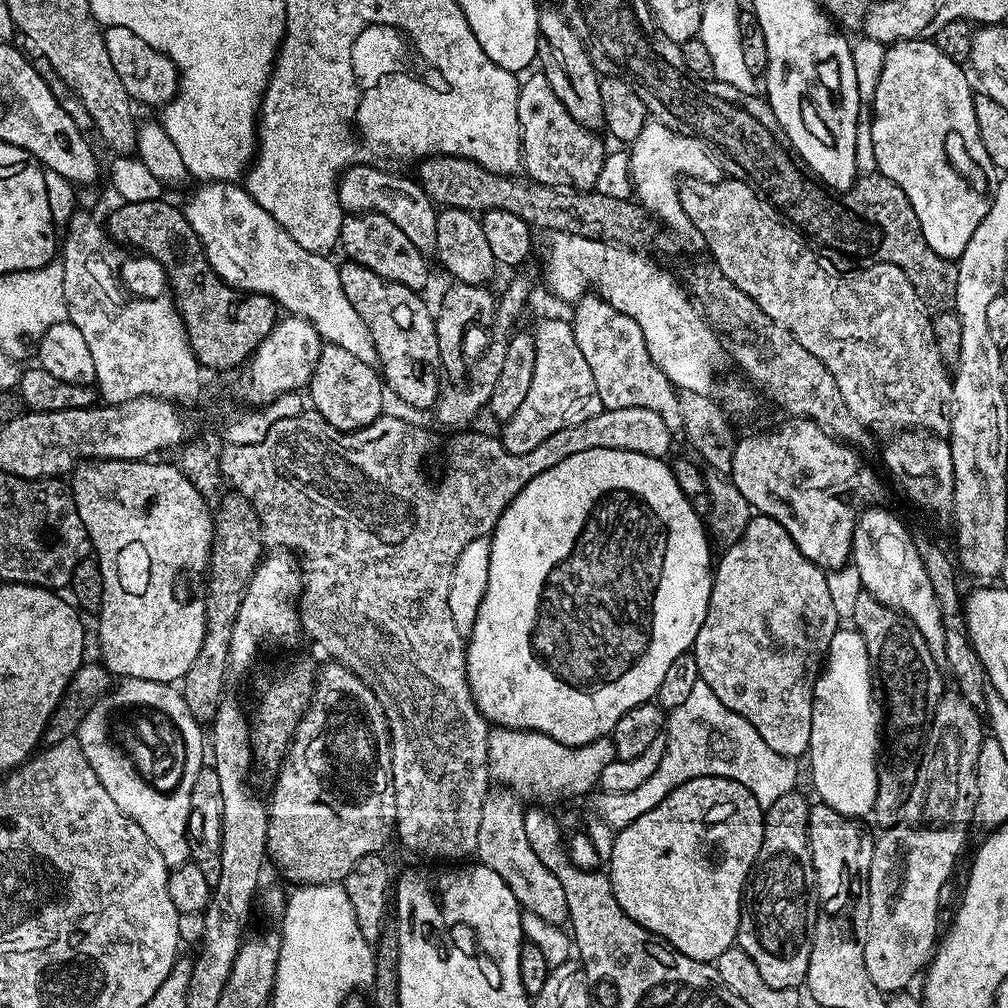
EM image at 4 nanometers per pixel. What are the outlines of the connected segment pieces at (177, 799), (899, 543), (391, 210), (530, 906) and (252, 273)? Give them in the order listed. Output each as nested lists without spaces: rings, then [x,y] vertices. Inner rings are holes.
[[[124,680],[109,690],[101,698],[101,701],[132,700],[134,702],[136,700],[136,702],[142,702],[142,698],[144,698],[144,702],[150,702],[150,704],[160,706],[166,712],[170,712],[172,720],[178,722],[178,726],[182,728],[182,732],[186,734],[186,740],[188,740],[188,770],[186,770],[188,774],[184,776],[182,788],[174,796],[152,794],[136,778],[136,774],[130,770],[130,766],[124,760],[106,760],[108,756],[104,756],[104,754],[108,752],[108,748],[104,746],[102,732],[96,730],[98,728],[96,726],[96,710],[98,710],[98,705],[90,706],[86,718],[82,718],[80,729],[76,731],[75,737],[80,741],[82,754],[86,754],[86,762],[90,762],[90,766],[94,766],[94,774],[98,774],[98,782],[102,782],[102,786],[106,786],[106,794],[110,794],[110,798],[114,798],[114,802],[118,802],[118,810],[122,810],[135,824],[142,826],[146,838],[150,838],[150,842],[154,842],[154,846],[160,851],[162,858],[168,865],[186,864],[190,860],[188,854],[190,790],[194,790],[194,778],[198,778],[200,769],[206,760],[206,736],[205,733],[204,736],[200,733],[203,732],[201,725],[196,723],[196,719],[193,718],[186,706],[183,695],[173,685],[159,684],[158,682],[150,682],[149,680]]]
[[[868,506],[857,515],[852,535],[851,567],[858,570],[863,591],[895,612],[909,616],[918,626],[918,634],[926,638],[928,649],[934,654],[943,653],[943,622],[934,588],[923,565],[922,558],[914,548],[912,533],[892,512],[884,508]]]
[[[353,164],[345,168],[336,186],[340,207],[348,214],[377,212],[390,218],[390,222],[394,222],[394,226],[398,226],[398,230],[402,230],[402,234],[406,234],[420,252],[431,253],[436,247],[437,205],[420,189],[415,179],[407,180],[380,168],[383,167],[372,164]]]
[[[496,786],[489,791],[482,806],[482,823],[478,826],[478,846],[475,855],[479,863],[490,866],[506,886],[510,886],[510,894],[520,903],[523,911],[538,914],[538,918],[546,918],[546,922],[563,925],[568,918],[566,906],[566,890],[558,883],[558,877],[551,869],[542,866],[538,854],[530,850],[530,841],[526,838],[524,825],[525,805],[521,797],[511,788]]]
[[[209,180],[195,186],[197,188],[193,190],[192,197],[182,204],[182,211],[186,222],[190,222],[194,234],[200,239],[202,250],[218,278],[225,280],[231,288],[241,294],[269,296],[285,313],[308,320],[314,326],[314,330],[318,330],[321,341],[342,346],[342,350],[354,354],[354,358],[360,358],[367,364],[377,363],[374,338],[366,322],[358,318],[358,310],[350,306],[346,293],[342,290],[342,278],[337,261],[328,260],[332,258],[323,252],[311,252],[306,250],[306,246],[298,246],[298,242],[294,242],[290,234],[286,234],[284,227],[274,222],[274,218],[270,218],[270,214],[266,214],[266,210],[262,210],[258,202],[254,202],[243,183]]]

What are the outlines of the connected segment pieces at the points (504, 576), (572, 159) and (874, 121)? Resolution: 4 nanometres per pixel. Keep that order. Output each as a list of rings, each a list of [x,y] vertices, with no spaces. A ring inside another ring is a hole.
[[[582,450],[582,454],[570,454],[558,466],[550,466],[550,470],[538,474],[506,506],[490,537],[489,578],[464,653],[472,697],[489,725],[541,732],[571,748],[607,737],[626,710],[634,710],[634,706],[649,703],[655,697],[674,658],[695,644],[712,593],[713,549],[705,521],[694,512],[686,494],[678,488],[671,467],[664,463],[655,456],[626,450]]]
[[[535,75],[521,83],[518,94],[523,171],[529,180],[536,180],[539,184],[577,190],[595,189],[606,147],[593,129],[578,126],[578,122],[566,114],[562,102],[558,102],[554,90],[550,90],[544,75]]]
[[[931,39],[900,40],[886,51],[885,60],[882,62],[882,72],[877,78],[877,89],[874,90],[873,98],[870,101],[873,112],[871,112],[870,135],[874,146],[876,172],[890,178],[908,195],[914,206],[914,214],[918,218],[918,226],[922,230],[930,250],[934,250],[934,254],[953,262],[959,261],[962,250],[966,250],[966,242],[970,242],[970,234],[974,234],[974,230],[978,226],[982,215],[980,188],[987,186],[988,172],[990,173],[992,168],[990,158],[986,154],[986,146],[982,146],[982,138],[978,134],[978,122],[974,118],[974,91],[972,92],[971,86],[968,85],[968,76],[963,72],[964,70],[961,65],[955,64],[950,58],[946,58],[946,54],[942,54],[942,50],[938,50]]]

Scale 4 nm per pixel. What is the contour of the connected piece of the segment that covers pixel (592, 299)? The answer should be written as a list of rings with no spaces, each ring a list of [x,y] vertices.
[[[598,294],[581,296],[573,308],[576,309],[570,315],[570,323],[574,342],[578,350],[582,350],[582,358],[586,358],[590,374],[594,374],[601,409],[626,410],[630,406],[642,406],[642,410],[654,410],[668,428],[683,429],[680,392],[670,378],[654,366],[654,358],[650,358],[650,350],[646,350],[646,338],[642,338],[638,322],[622,314],[622,310],[614,310],[614,306]]]

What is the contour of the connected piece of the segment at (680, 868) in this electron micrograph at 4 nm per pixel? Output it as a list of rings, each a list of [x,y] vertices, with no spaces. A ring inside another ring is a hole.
[[[703,776],[702,778],[690,778],[690,782],[682,782],[682,786],[678,786],[670,794],[666,794],[666,798],[662,798],[662,802],[658,802],[658,806],[654,806],[654,810],[646,810],[646,814],[642,814],[642,818],[634,818],[634,822],[630,822],[630,826],[619,829],[611,837],[612,855],[607,857],[606,864],[608,864],[607,871],[610,873],[612,882],[612,893],[614,898],[618,898],[618,906],[622,906],[626,915],[634,918],[634,922],[641,924],[647,932],[652,933],[668,947],[686,954],[686,958],[715,962],[727,948],[736,944],[738,922],[740,921],[740,901],[744,898],[744,885],[748,883],[752,864],[762,846],[764,813],[765,809],[761,808],[760,803],[754,798],[754,794],[750,794],[750,790],[746,790],[746,786],[742,786],[730,778]]]

